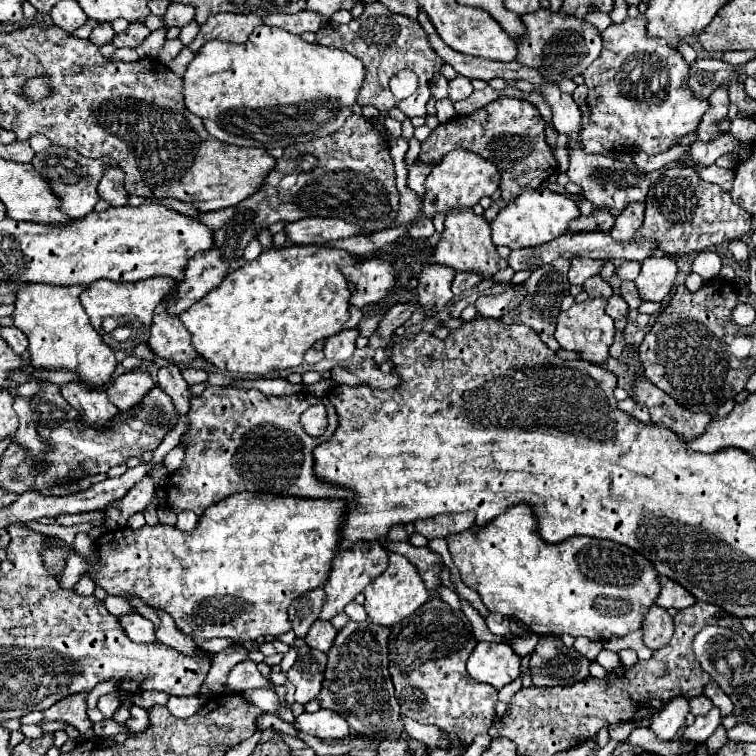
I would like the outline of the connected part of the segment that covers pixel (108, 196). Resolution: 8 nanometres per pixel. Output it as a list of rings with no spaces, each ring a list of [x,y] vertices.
[[[106,167],[104,177],[100,181],[98,193],[104,201],[108,201],[114,207],[122,207],[126,205],[126,189],[124,189],[124,175],[120,167]]]

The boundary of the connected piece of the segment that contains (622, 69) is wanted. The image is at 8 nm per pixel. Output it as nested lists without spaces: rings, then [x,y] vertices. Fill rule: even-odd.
[[[626,17],[624,23],[612,23],[602,31],[604,49],[586,71],[590,121],[580,133],[580,141],[588,153],[602,151],[644,151],[656,155],[668,151],[680,137],[694,131],[708,109],[708,101],[700,101],[686,87],[688,63],[684,57],[666,47],[662,39],[646,35],[646,17]],[[666,73],[666,81],[662,75]]]

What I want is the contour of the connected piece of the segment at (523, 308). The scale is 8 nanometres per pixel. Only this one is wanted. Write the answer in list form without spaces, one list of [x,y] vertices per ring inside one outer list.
[[[556,259],[554,263],[548,263],[548,265],[542,265],[540,269],[536,269],[530,275],[530,279],[524,283],[526,289],[528,289],[528,297],[520,303],[518,309],[510,311],[510,315],[504,315],[502,323],[508,323],[508,325],[524,323],[524,325],[532,327],[540,335],[540,339],[544,343],[548,343],[548,347],[552,351],[560,351],[562,347],[558,347],[558,341],[554,339],[554,329],[556,329],[556,317],[560,313],[560,303],[568,295],[568,289],[570,289],[568,269],[570,269],[570,261],[568,259]]]

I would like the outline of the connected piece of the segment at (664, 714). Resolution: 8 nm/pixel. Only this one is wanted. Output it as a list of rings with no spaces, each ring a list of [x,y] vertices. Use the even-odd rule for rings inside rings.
[[[678,695],[678,699],[672,699],[670,703],[666,703],[666,707],[654,717],[654,723],[650,729],[656,733],[658,739],[672,741],[676,737],[678,729],[684,727],[688,711],[690,711],[688,699]]]

